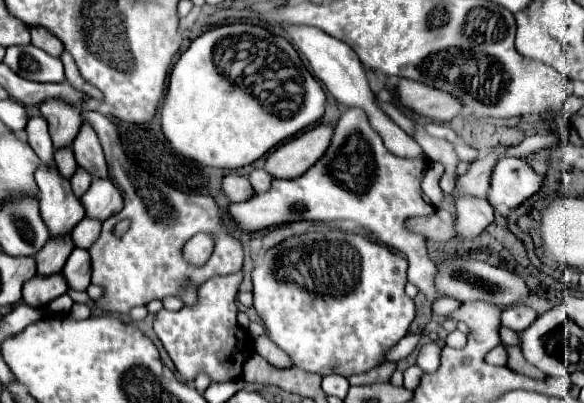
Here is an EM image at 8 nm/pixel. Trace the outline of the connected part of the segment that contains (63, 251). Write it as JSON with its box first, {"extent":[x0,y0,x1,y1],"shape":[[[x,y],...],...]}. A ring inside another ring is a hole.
{"extent":[35,237,73,275],"shape":[[[71,237],[67,239],[49,239],[45,247],[35,255],[37,275],[57,275],[63,269],[63,263],[73,251]]]}

